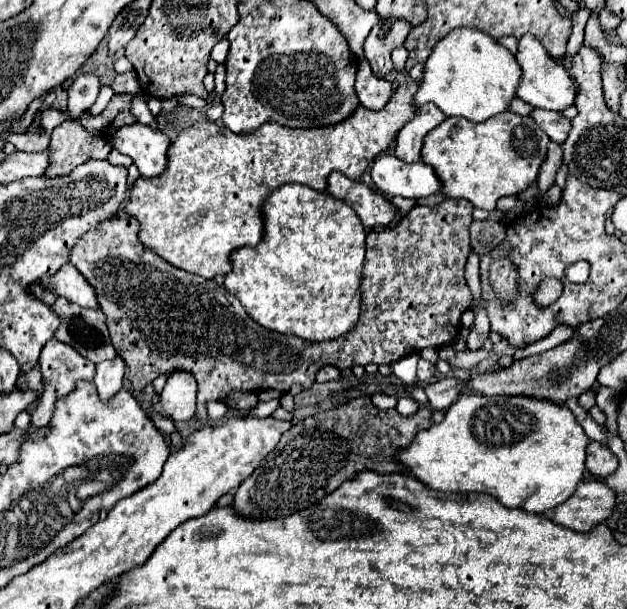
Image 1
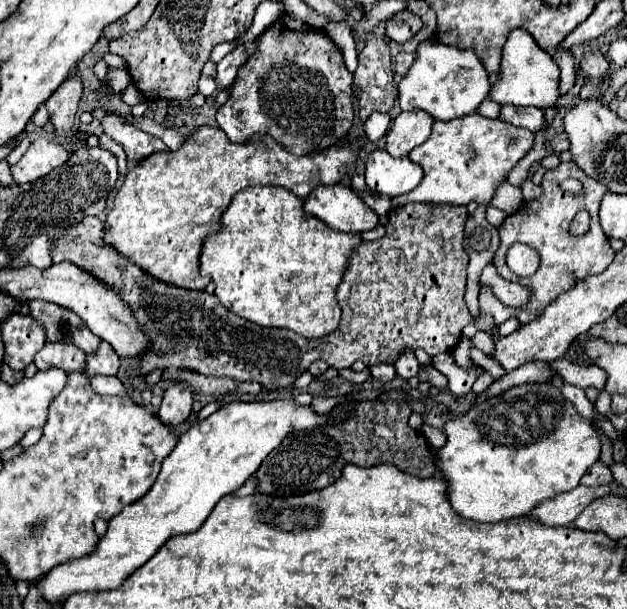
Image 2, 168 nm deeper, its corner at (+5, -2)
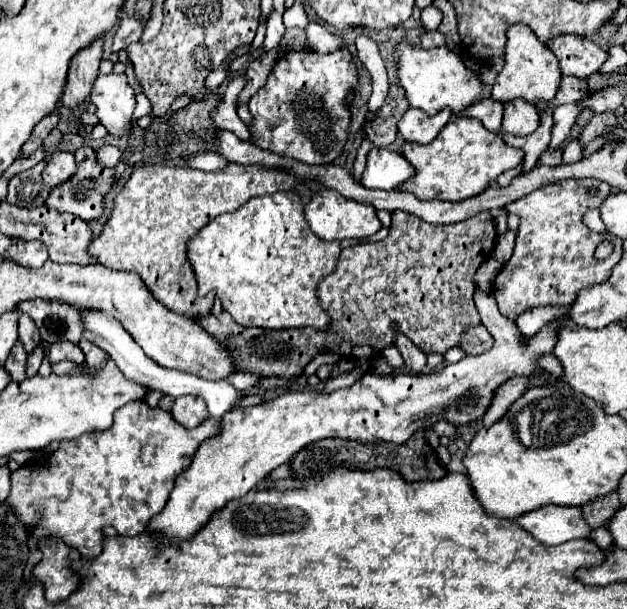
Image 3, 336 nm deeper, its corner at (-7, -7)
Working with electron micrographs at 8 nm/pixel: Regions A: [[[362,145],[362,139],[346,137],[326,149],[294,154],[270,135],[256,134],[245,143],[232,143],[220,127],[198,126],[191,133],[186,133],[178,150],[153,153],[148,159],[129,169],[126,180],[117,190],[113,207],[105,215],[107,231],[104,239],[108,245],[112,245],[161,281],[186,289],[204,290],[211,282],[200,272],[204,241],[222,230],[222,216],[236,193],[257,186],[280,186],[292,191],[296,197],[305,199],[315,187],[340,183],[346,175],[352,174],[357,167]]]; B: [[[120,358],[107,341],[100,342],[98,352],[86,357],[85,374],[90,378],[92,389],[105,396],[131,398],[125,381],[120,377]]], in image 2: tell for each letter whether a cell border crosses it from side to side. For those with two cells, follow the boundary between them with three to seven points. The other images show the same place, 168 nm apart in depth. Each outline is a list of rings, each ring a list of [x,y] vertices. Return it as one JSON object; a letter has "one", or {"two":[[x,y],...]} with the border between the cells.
{"A":"one","B":{"two":[[119,375],[96,375],[90,378]]}}

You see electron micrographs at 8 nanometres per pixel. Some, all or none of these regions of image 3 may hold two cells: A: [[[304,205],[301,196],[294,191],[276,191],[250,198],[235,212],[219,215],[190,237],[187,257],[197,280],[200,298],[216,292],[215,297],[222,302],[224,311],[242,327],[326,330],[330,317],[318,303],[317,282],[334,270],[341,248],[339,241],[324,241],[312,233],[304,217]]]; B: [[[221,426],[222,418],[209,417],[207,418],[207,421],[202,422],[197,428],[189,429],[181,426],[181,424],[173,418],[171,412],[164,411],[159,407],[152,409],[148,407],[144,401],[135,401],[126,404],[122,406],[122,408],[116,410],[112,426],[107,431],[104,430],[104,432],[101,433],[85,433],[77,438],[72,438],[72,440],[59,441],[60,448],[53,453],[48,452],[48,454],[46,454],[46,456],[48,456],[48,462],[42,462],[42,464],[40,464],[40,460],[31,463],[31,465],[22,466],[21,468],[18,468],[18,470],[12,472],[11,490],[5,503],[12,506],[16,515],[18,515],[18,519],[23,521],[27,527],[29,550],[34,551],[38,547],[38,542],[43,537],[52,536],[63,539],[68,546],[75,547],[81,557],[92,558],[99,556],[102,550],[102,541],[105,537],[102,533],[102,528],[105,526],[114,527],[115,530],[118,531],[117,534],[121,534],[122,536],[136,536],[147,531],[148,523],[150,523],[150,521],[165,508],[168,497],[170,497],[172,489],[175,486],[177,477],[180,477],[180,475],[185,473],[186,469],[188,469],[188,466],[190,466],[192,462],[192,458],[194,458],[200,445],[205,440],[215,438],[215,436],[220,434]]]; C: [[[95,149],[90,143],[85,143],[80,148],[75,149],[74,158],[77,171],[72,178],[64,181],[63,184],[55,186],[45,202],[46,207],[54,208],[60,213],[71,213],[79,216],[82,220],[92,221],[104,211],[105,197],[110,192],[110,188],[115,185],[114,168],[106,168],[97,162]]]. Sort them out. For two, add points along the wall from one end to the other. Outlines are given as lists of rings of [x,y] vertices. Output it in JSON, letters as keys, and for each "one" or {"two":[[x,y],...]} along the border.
{"A":"one","B":"one","C":"one"}

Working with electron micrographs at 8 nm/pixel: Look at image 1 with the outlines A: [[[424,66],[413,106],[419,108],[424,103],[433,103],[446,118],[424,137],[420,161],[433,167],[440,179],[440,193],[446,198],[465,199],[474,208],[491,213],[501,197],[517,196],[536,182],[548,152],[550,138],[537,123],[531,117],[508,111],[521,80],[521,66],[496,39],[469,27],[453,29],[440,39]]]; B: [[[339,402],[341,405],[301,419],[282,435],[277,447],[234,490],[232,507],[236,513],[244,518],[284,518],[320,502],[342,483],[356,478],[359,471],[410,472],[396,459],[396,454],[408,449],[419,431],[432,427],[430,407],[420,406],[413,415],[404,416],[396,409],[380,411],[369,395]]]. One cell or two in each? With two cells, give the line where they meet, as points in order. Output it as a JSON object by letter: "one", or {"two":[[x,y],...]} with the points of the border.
{"A":{"two":[[507,111],[503,110],[479,122],[474,122],[461,116],[446,117]]},"B":"one"}

